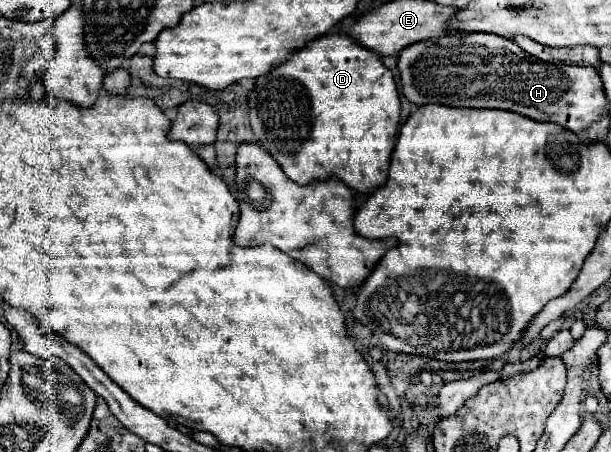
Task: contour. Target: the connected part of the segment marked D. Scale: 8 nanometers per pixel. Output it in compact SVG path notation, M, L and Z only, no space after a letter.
M343 33L337 35L323 35L315 41L311 41L309 45L305 45L303 49L295 51L291 55L291 59L285 65L279 65L277 69L273 69L271 73L257 77L255 89L249 93L249 117L251 117L251 127L253 133L259 139L259 145L281 165L281 169L285 171L285 175L299 183L299 185L309 185L313 181L327 181L331 175L341 179L347 187L351 187L353 191L371 195L375 189L383 187L387 181L387 169L389 169L389 157L391 151L395 147L395 139L397 139L397 127L399 127L399 113L401 113L401 101L399 101L399 93L397 93L397 85L393 81L393 73L383 65L383 61L379 59L379 55L375 55L373 51L357 45L351 37L345 37Z

